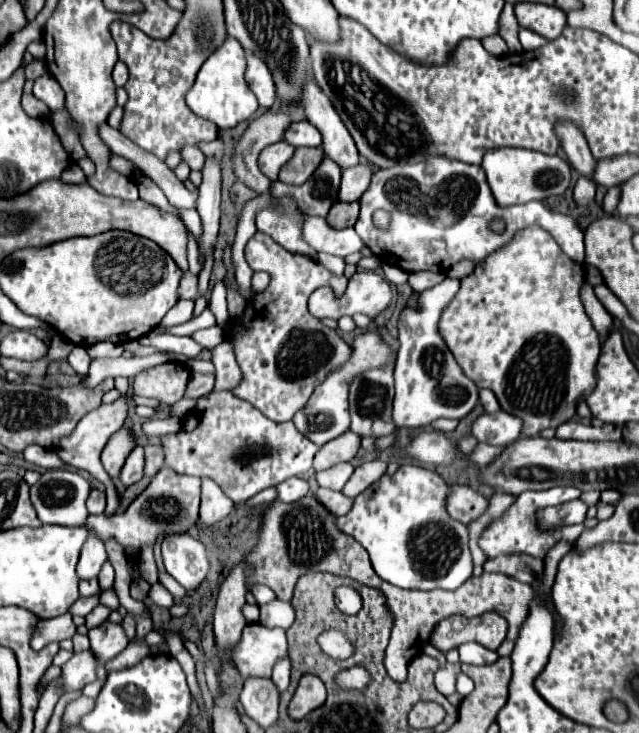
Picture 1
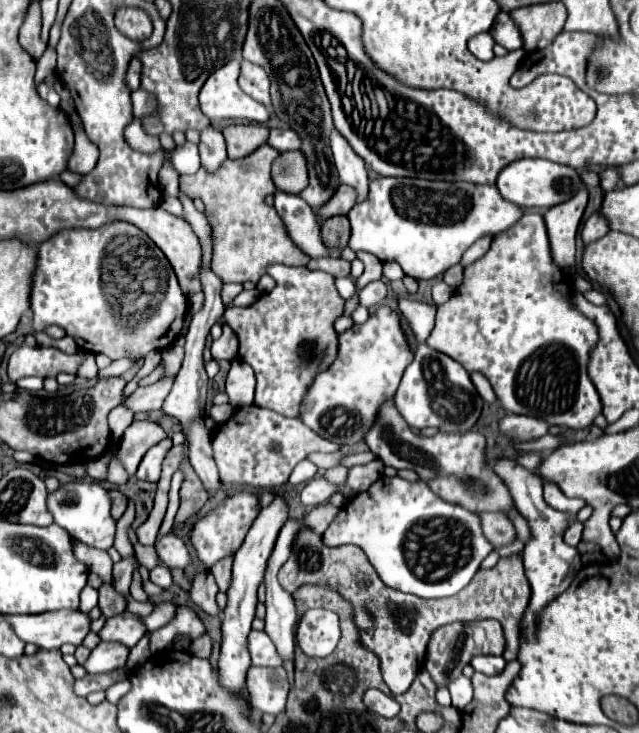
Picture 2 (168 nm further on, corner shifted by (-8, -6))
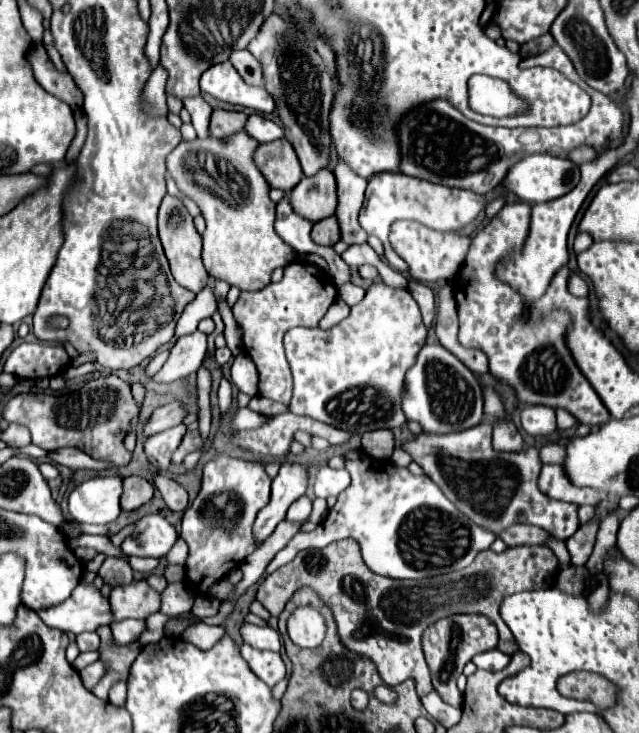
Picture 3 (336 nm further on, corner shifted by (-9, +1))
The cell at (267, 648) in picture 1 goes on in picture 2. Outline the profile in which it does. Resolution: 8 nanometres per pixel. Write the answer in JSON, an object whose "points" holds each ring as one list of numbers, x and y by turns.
{"points":[[251,630,251,662,255,666,281,666,275,644,265,632]]}

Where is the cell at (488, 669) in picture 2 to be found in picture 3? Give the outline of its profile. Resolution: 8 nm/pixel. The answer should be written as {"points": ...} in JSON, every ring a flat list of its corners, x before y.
{"points":[[490,649,490,651,478,653,472,659,472,663,478,669,484,669,484,671,502,671,508,665,508,661,510,661,510,657,506,653,500,653,498,649]]}

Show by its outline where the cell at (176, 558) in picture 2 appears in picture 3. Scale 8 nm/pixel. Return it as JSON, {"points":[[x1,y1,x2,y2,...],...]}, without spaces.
{"points":[[144,515,134,523,132,535,124,539,120,549,126,555,160,559,172,549,176,539,176,529,162,515]]}

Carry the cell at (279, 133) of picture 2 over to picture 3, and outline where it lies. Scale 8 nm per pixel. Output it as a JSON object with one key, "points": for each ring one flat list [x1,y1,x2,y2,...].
{"points":[[250,115,244,129,250,137,254,137,260,143,268,143,268,141,284,137,284,129,278,127,274,121,262,117,262,115]]}

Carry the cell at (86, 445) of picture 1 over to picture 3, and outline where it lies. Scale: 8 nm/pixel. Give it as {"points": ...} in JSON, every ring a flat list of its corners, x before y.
{"points":[[194,331,190,335,184,335,172,347,168,361,154,375,154,381,170,383,176,379,184,379,190,373,200,369,204,357,206,357,206,335,202,331]]}

